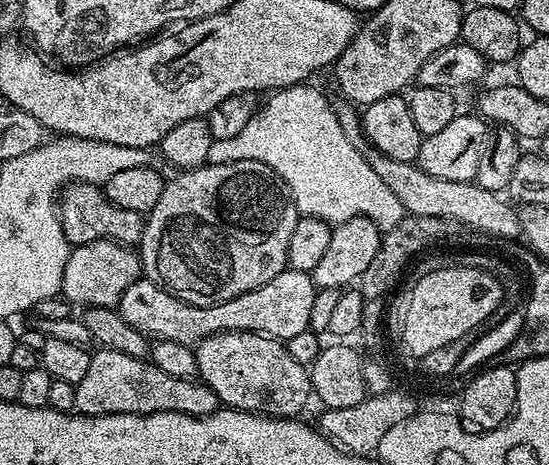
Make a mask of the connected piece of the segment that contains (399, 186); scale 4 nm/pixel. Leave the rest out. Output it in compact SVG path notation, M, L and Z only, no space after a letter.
M343 102L340 105L335 108L335 113L337 122L341 122L341 130L345 130L345 138L349 138L349 142L353 142L357 151L362 152L369 166L377 170L381 182L385 182L385 186L389 186L389 190L397 194L397 202L401 202L404 213L429 218L453 218L469 225L476 233L484 232L487 236L515 238L520 235L518 211L514 207L511 209L512 205L500 193L485 190L470 180L449 182L445 178L433 178L433 174L425 174L425 170L421 170L418 163L397 162L382 156L376 148L368 145L367 137L363 135L360 113L350 103Z

